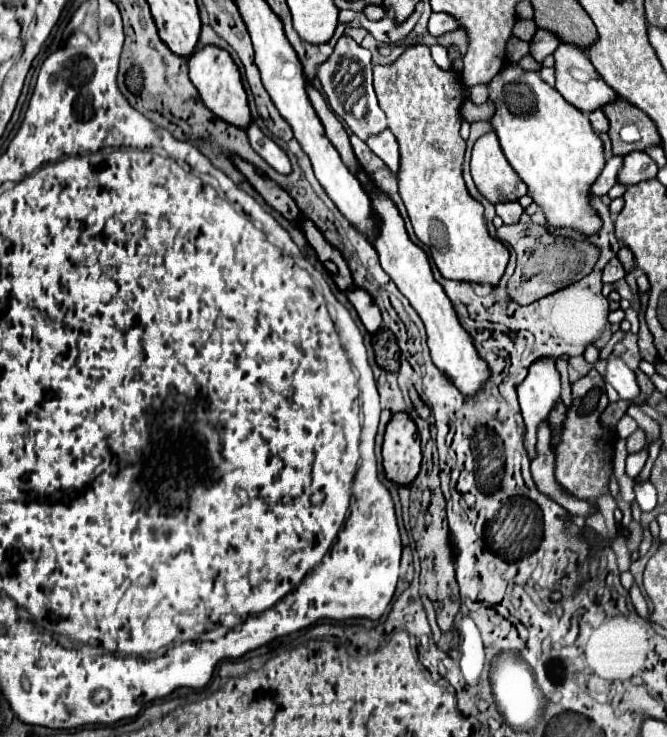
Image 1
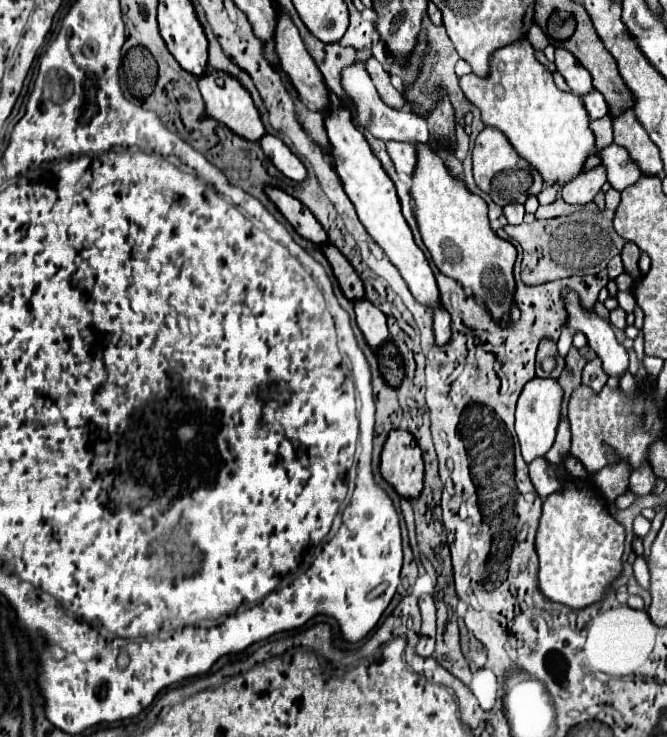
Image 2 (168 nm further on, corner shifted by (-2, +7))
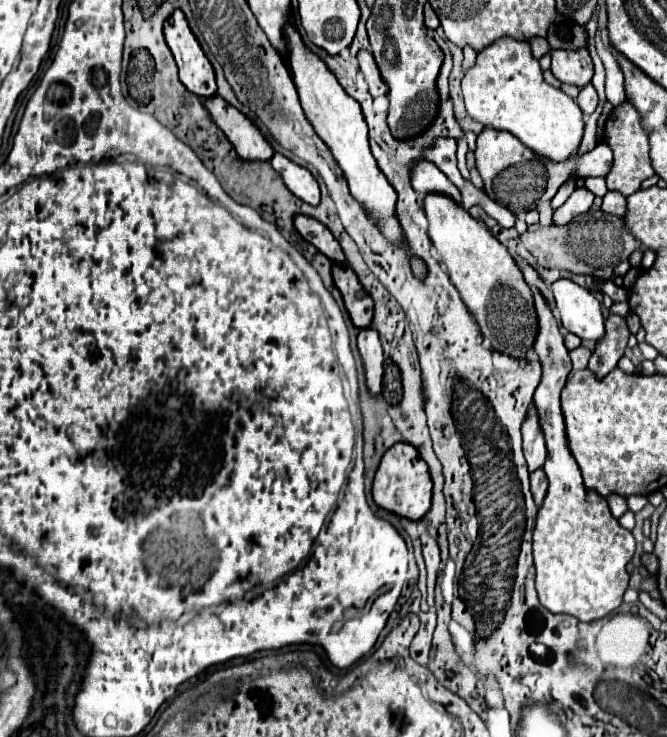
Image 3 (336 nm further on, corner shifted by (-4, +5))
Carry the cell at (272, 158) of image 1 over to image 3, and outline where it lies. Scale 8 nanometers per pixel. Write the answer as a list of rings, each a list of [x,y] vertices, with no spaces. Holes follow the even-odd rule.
[[[275,152],[271,158],[271,166],[281,174],[285,186],[303,202],[307,204],[319,204],[319,184],[313,178],[313,174],[309,174],[307,168],[295,164],[293,160],[289,160],[287,156]]]

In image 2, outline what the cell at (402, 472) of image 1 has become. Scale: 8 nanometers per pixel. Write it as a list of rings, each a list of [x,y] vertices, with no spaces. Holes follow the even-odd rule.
[[[393,430],[381,452],[381,476],[407,500],[423,490],[423,458],[407,430]]]

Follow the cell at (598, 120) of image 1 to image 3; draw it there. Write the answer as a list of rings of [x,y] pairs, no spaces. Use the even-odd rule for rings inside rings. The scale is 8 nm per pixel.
[[[587,84],[585,88],[581,88],[579,96],[577,96],[577,104],[585,114],[593,114],[599,106],[599,96],[597,90],[593,88],[593,84]]]

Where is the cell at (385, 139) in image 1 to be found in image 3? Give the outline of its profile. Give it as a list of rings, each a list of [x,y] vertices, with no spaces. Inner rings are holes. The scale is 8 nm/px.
[[[417,160],[411,166],[411,186],[415,192],[421,194],[429,194],[429,192],[439,192],[439,194],[447,194],[451,196],[455,202],[461,204],[461,194],[459,190],[445,178],[445,174],[441,174],[441,170],[437,170],[437,166],[429,160]]]

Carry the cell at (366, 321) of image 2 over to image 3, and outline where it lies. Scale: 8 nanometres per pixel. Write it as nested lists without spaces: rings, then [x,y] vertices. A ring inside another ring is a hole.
[[[361,328],[357,338],[359,354],[363,358],[367,386],[373,394],[381,392],[381,378],[383,378],[383,348],[379,340],[379,332],[375,328]]]

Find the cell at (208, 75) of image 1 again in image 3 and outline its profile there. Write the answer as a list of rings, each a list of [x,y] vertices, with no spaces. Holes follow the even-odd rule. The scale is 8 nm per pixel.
[[[219,94],[205,98],[203,104],[243,160],[269,160],[273,156],[271,144],[259,132],[255,122],[225,102]]]

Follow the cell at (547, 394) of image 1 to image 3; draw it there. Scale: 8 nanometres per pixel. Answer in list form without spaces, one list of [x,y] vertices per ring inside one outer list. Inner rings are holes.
[[[535,404],[529,406],[527,416],[523,420],[521,426],[521,434],[523,434],[523,452],[525,452],[525,460],[529,470],[537,470],[539,466],[543,466],[545,456],[547,456],[547,444],[545,444],[545,434],[541,430],[539,424],[539,414]]]

